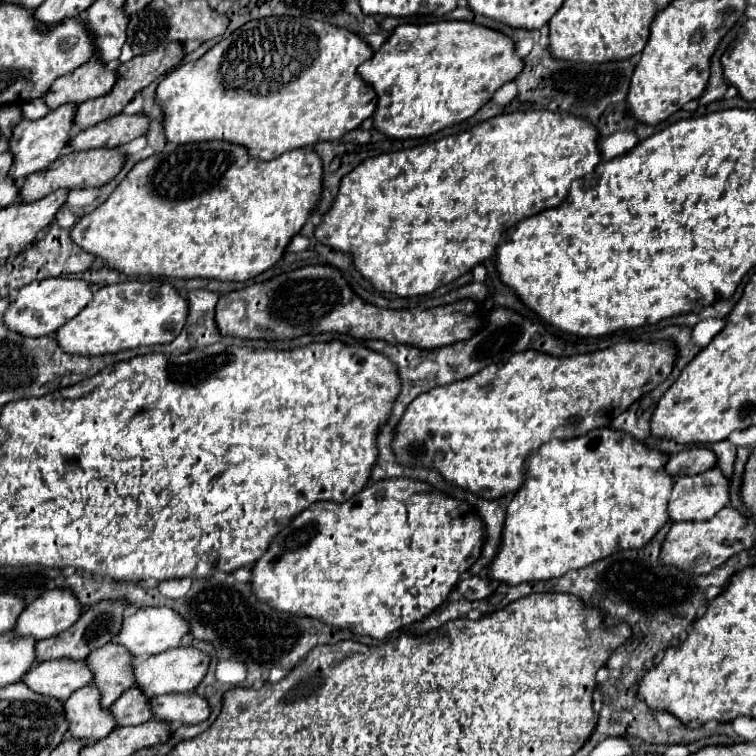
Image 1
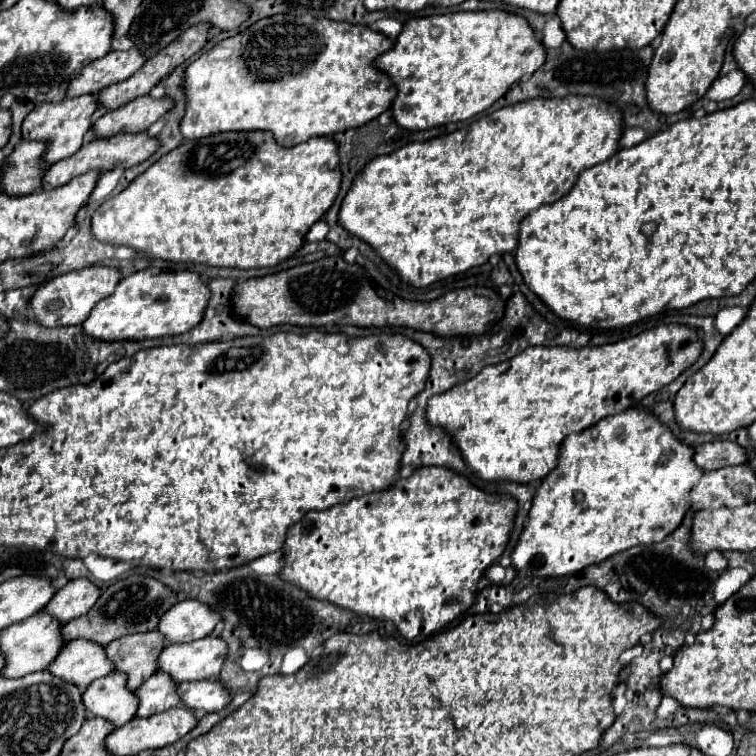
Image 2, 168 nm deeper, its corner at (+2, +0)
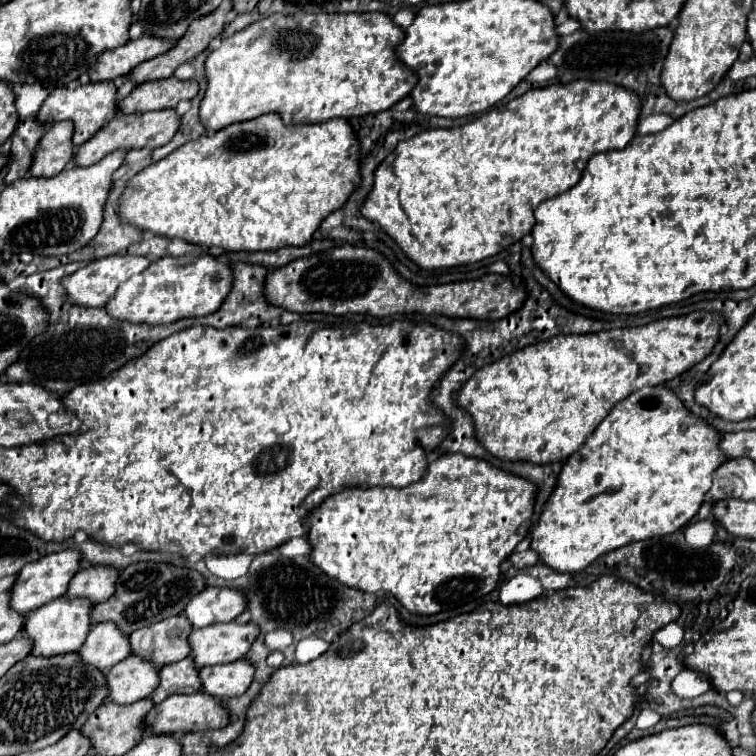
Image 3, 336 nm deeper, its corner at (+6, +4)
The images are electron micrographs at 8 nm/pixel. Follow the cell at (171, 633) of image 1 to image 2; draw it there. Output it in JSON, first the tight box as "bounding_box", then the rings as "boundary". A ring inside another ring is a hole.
{"bounding_box":[158,599,220,645],"boundary":[[[188,599],[172,605],[160,617],[158,633],[164,635],[166,645],[190,643],[206,637],[216,627],[218,621],[220,621],[220,615],[208,609],[208,605]]]}

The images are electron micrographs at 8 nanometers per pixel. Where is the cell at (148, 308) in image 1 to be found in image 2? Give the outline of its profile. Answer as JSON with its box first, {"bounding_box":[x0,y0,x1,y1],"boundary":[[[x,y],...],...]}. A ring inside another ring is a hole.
{"bounding_box":[82,267,208,341],"boundary":[[[150,267],[122,279],[114,293],[104,297],[82,321],[82,331],[96,341],[144,341],[180,335],[200,323],[208,297],[208,287],[200,275],[192,271],[166,273]]]}

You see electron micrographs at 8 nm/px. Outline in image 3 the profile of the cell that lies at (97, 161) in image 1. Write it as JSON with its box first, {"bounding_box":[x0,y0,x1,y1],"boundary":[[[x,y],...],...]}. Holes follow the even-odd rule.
{"bounding_box":[74,109,180,167],"boundary":[[[162,109],[162,111],[150,111],[150,113],[140,113],[140,115],[118,115],[112,119],[108,125],[104,125],[90,141],[80,145],[74,155],[74,163],[80,167],[88,167],[98,163],[102,157],[116,149],[156,149],[166,145],[178,131],[180,127],[180,115],[174,109]]]}

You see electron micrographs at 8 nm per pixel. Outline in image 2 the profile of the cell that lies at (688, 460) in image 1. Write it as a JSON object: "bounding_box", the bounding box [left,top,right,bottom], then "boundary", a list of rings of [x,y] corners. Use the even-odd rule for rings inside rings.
{"bounding_box":[694,441,744,471],"boundary":[[[710,441],[696,449],[694,463],[702,471],[744,463],[744,449],[732,441]]]}

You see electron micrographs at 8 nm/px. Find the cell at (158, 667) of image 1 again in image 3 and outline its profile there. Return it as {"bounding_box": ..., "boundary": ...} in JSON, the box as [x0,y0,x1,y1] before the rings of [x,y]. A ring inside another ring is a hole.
{"bounding_box":[190,621,258,667],"boundary":[[[236,621],[194,629],[190,635],[190,655],[198,667],[230,663],[242,659],[258,635],[258,625]]]}

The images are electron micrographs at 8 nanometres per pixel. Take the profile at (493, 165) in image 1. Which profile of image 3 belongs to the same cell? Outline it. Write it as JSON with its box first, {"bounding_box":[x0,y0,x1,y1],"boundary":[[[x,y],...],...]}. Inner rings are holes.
{"bounding_box":[362,81,640,269],"boundary":[[[572,81],[568,85],[548,85],[548,87],[530,89],[522,97],[510,101],[506,109],[492,109],[472,123],[466,123],[462,127],[452,127],[452,129],[428,129],[428,131],[414,135],[412,139],[402,141],[376,169],[374,187],[362,205],[362,215],[368,221],[378,223],[402,247],[402,251],[414,263],[418,263],[422,269],[448,269],[448,267],[478,263],[482,259],[488,259],[488,257],[504,251],[506,247],[514,245],[524,235],[528,235],[534,227],[534,209],[548,197],[560,195],[560,193],[568,191],[570,187],[574,187],[580,181],[582,171],[590,157],[594,157],[596,153],[602,153],[602,151],[624,149],[628,145],[628,141],[636,135],[638,115],[640,115],[638,97],[634,97],[634,93],[630,93],[630,89],[622,89],[620,85],[610,85],[606,81]]]}

